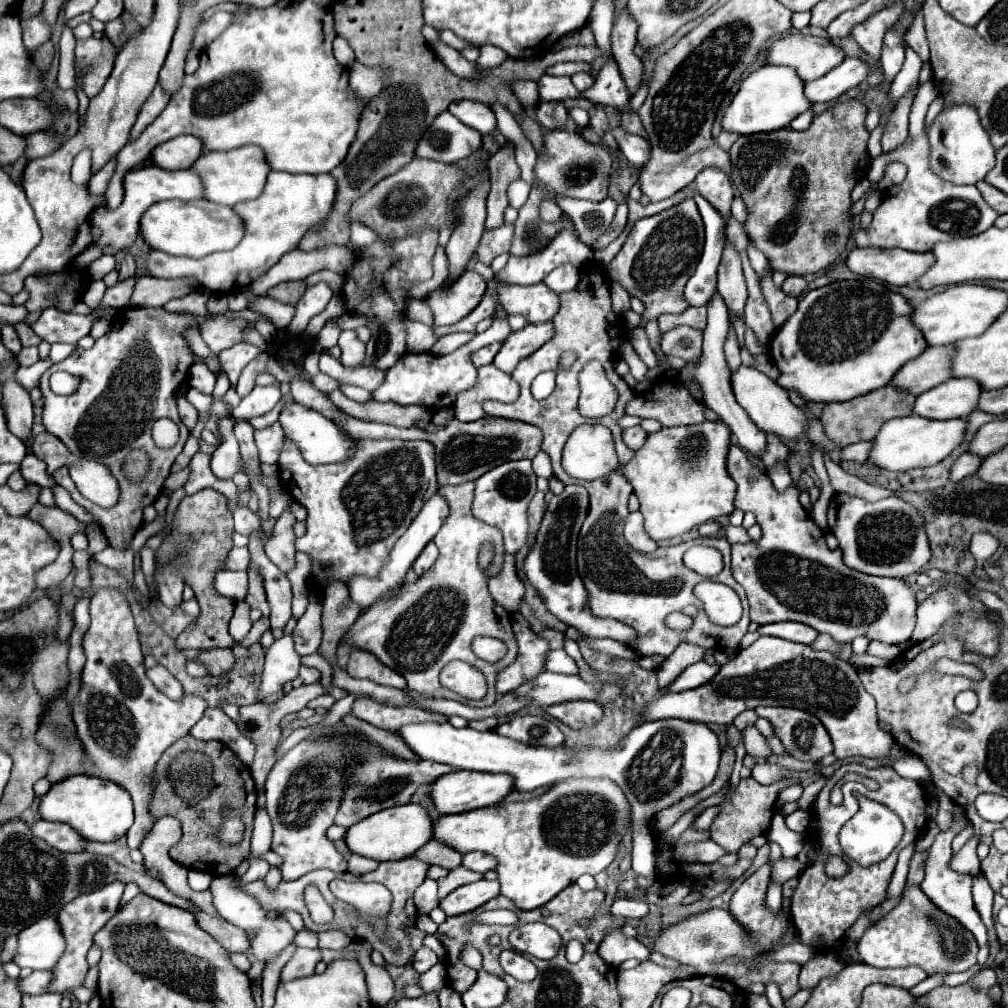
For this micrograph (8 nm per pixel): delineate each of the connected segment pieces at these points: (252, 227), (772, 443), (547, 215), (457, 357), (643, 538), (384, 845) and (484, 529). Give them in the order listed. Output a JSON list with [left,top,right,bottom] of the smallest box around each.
[[146,172,336,294],[762,433,790,470],[540,200,560,224],[372,318,512,412],[624,512,656,552],[346,804,432,862],[348,482,518,706]]

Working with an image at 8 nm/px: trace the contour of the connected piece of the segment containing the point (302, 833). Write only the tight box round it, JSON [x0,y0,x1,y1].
[264,738,354,880]

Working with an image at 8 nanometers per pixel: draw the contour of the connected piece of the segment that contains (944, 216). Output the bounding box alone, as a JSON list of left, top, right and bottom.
[854,80,998,252]

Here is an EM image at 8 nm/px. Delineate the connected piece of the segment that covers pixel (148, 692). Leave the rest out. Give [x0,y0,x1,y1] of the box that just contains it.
[74,588,206,848]

